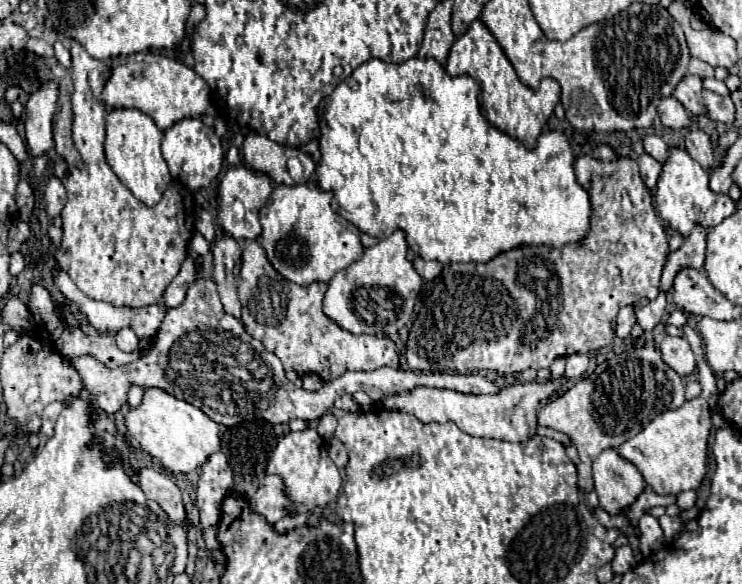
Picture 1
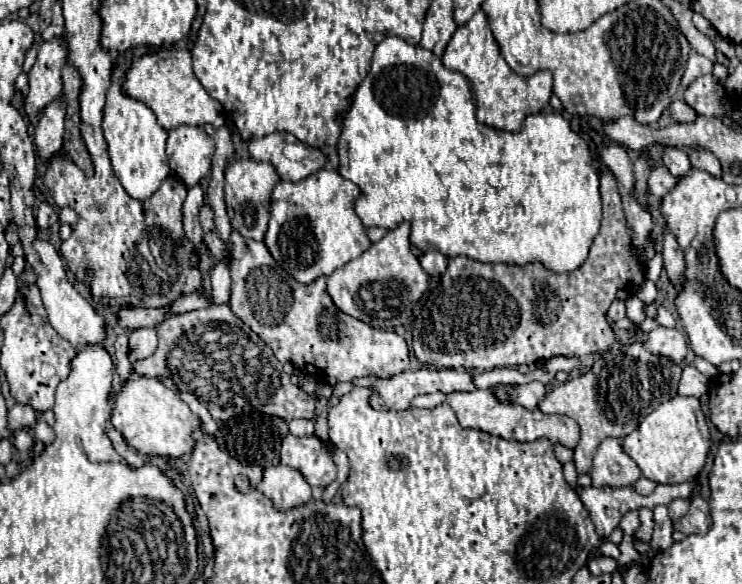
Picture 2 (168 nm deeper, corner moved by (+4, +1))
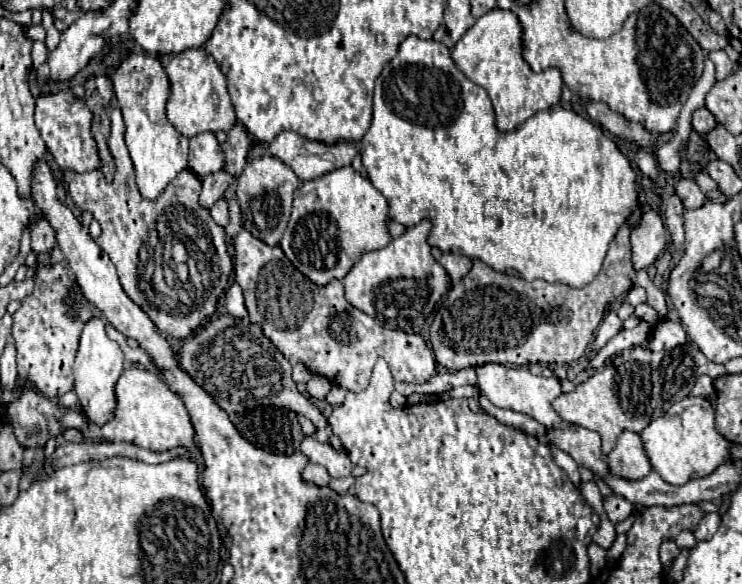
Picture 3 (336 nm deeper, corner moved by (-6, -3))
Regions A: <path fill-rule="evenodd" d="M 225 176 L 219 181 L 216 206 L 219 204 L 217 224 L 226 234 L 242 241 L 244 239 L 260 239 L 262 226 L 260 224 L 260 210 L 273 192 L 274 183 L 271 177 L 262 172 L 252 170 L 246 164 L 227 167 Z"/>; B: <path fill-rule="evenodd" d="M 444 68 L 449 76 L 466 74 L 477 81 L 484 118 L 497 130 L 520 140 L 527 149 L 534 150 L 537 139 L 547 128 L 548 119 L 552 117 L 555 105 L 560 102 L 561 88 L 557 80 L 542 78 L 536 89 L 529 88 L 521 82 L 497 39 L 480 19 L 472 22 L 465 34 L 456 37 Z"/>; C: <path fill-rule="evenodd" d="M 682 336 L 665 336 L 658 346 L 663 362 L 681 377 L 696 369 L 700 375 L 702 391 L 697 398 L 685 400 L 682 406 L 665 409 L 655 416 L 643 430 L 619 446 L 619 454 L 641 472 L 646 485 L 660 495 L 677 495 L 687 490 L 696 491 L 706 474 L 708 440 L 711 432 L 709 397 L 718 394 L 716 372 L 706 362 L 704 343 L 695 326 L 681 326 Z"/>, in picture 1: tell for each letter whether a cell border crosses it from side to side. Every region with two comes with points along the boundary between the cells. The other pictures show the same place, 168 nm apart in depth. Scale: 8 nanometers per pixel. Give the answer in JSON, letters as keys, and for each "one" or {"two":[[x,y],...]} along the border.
{"A":"one","B":"one","C":{"two":[[681,336],[691,348],[695,357],[696,368]]}}

